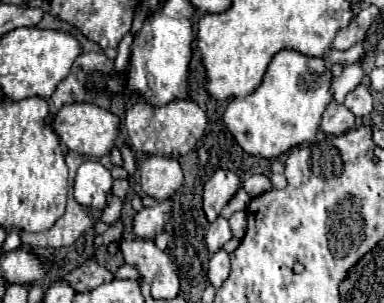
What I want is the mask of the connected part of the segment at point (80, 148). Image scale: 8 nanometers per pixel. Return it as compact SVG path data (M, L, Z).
M73 102L73 104L65 104L59 112L51 114L49 126L53 128L53 132L63 140L63 144L71 152L101 158L105 152L109 152L115 146L115 138L117 138L117 130L119 130L119 118L97 104Z

